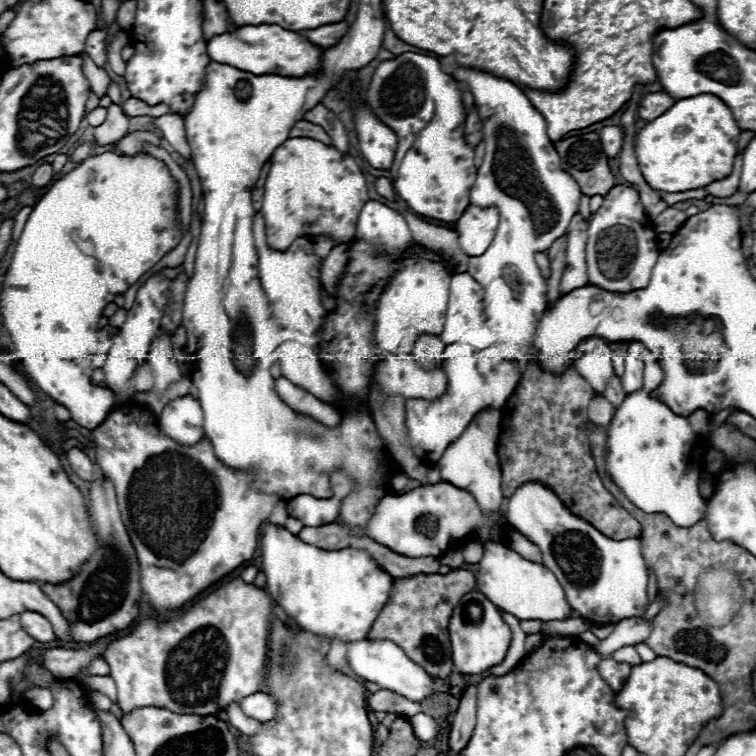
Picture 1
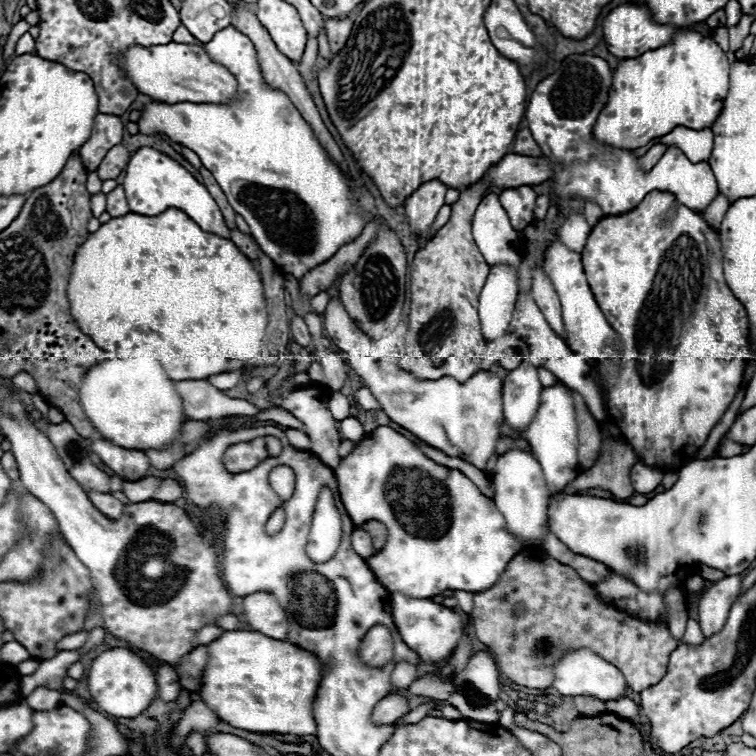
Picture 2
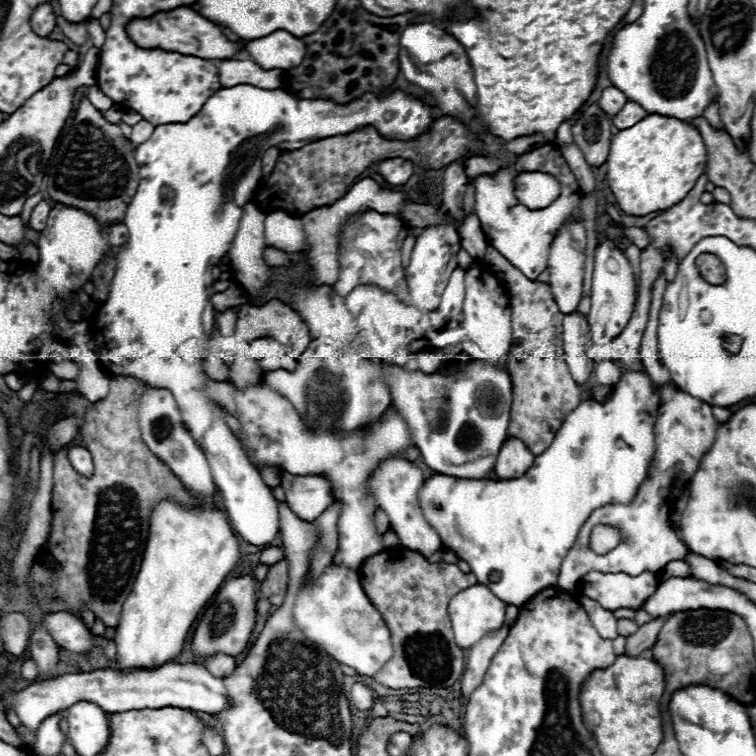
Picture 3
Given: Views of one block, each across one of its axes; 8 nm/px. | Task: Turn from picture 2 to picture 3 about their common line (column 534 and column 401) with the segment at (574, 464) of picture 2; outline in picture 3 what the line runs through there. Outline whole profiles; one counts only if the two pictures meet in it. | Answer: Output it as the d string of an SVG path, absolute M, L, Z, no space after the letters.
M254 384L246 388L234 388L234 402L240 422L238 440L250 458L250 464L258 470L264 466L282 468L294 476L324 476L330 482L334 500L344 504L338 518L338 550L334 554L334 564L358 570L370 554L384 550L382 534L376 530L374 512L378 510L374 496L368 494L368 478L378 468L378 464L392 456L406 456L406 448L412 446L410 428L404 418L390 404L380 422L372 428L358 428L350 434L350 446L340 446L344 438L336 438L330 432L316 432L304 426L300 414L290 406L282 394L270 390L270 386Z

